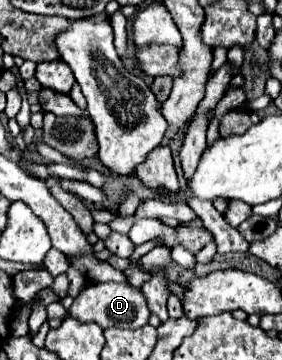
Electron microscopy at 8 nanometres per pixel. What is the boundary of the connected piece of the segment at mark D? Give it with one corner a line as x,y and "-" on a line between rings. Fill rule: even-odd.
100,282
84,288
70,308
70,316
80,322
96,322
102,328
114,326
114,328
140,328
148,324
150,310
146,306
146,298
138,288
132,288
124,282

